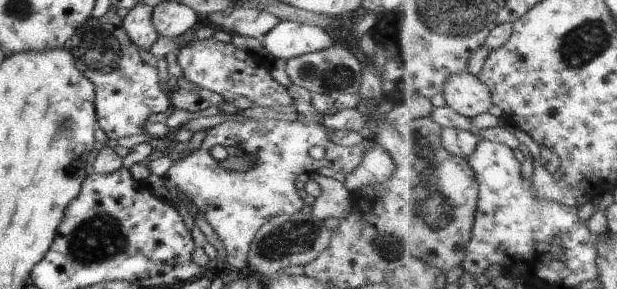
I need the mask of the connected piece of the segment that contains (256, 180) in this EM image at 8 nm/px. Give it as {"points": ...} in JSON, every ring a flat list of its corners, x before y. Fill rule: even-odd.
{"points":[[243,120,240,122,222,122,222,124,206,130,206,135,201,142,199,149,191,151,186,157,179,158,171,163,162,179,167,187,173,187,177,193,183,193,197,207,198,213,204,217,204,221,210,225,216,233,220,243,225,247,227,261,227,273,239,273,242,267,246,266,247,251,249,250,252,238,256,229,264,225,271,217,278,214,292,215,303,206,302,199,296,192,294,180,300,173,311,174,320,167,328,167,333,172,343,174,350,173,363,158,363,155,371,147,371,138,364,138,360,143,351,147,334,144,326,134,322,124,305,123,296,120],[223,144,225,146,243,146,253,160,244,171,225,170,221,168,210,156,210,147],[310,147,322,147,324,156,314,160,308,156]]}

